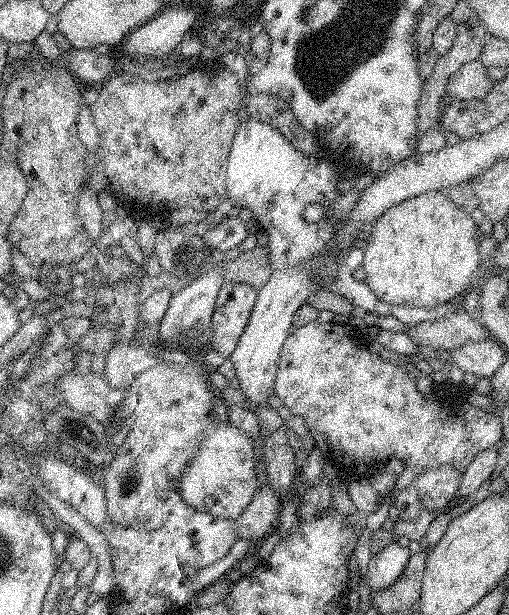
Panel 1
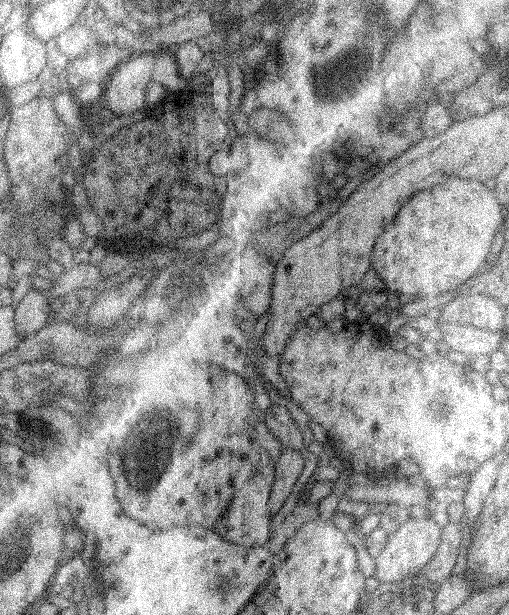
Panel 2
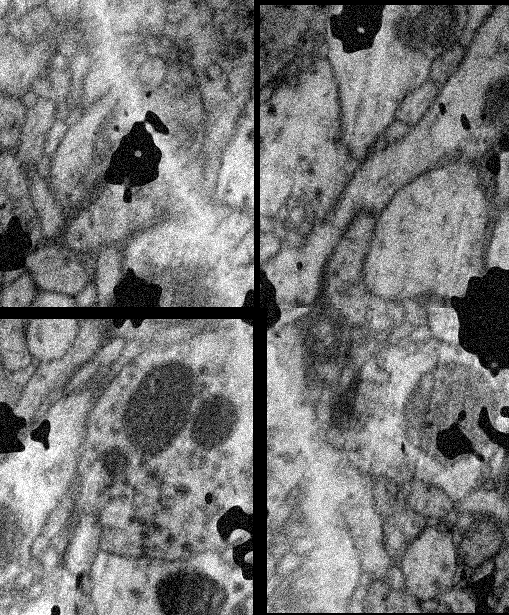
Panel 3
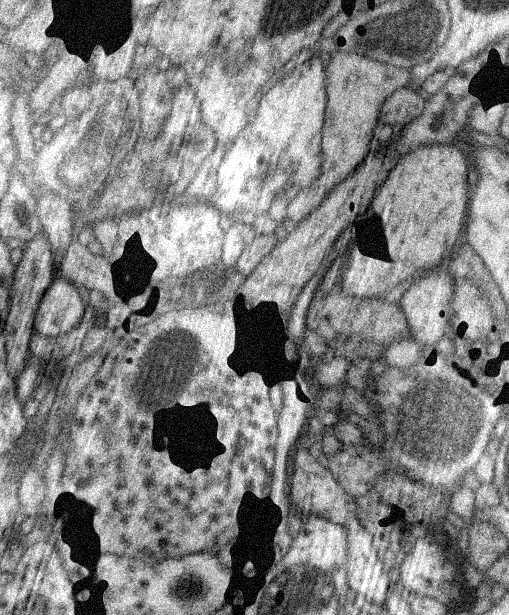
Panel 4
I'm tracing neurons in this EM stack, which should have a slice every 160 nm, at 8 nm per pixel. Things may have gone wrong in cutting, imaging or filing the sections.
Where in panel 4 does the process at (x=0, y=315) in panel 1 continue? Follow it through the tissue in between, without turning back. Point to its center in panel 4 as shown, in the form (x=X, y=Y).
(x=61, y=309)

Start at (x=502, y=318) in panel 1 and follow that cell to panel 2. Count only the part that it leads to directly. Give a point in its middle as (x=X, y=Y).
(x=504, y=280)

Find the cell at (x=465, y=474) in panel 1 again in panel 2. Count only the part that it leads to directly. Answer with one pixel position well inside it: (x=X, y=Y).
(x=481, y=485)

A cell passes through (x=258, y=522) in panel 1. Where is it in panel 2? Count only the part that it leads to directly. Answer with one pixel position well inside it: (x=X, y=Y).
(x=288, y=468)

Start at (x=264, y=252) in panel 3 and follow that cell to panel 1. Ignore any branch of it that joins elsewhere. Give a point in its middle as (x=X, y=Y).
(x=235, y=308)

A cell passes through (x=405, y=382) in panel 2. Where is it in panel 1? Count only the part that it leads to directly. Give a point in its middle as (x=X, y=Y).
(x=357, y=405)

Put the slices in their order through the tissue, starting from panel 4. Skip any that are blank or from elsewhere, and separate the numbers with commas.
4, 3, 2, 1

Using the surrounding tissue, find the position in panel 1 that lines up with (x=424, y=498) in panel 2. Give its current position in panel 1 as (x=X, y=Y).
(x=401, y=517)

